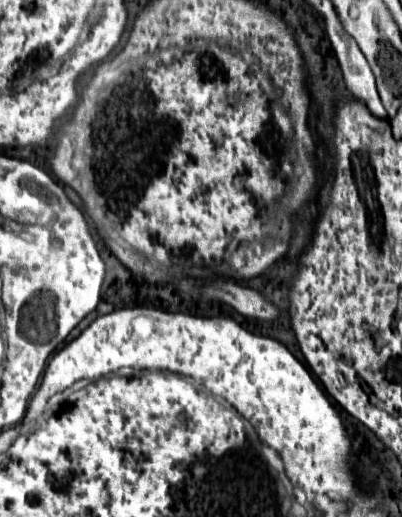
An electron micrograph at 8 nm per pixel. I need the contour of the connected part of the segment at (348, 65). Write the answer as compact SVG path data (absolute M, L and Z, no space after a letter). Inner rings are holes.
M336 25L336 29L338 31L330 33L330 43L334 43L334 47L338 45L338 65L342 69L346 89L356 99L364 101L364 105L368 105L370 113L386 119L386 111L378 97L376 81L374 81L374 75L372 75L372 69L370 69L366 57L358 49L356 41L350 35L340 31L342 29L340 25Z

